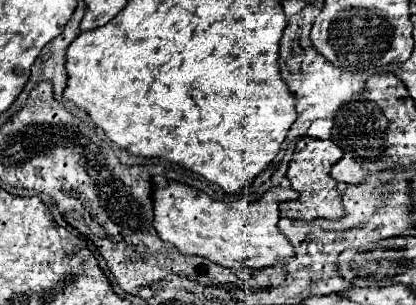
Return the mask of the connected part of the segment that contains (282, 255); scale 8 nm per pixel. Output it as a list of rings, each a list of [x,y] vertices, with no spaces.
[[[169,182],[165,188],[153,190],[153,226],[159,238],[177,246],[181,254],[209,258],[227,268],[267,268],[293,256],[293,246],[277,228],[279,202],[291,200],[289,192],[291,190],[273,186],[253,202],[219,202],[187,184]]]

